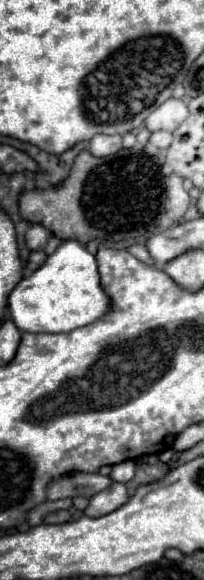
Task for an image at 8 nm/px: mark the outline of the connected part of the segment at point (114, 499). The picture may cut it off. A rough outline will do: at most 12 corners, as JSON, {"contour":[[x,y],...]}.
{"contour":[[113,482],[95,494],[85,510],[99,518],[129,500],[127,488]]}

